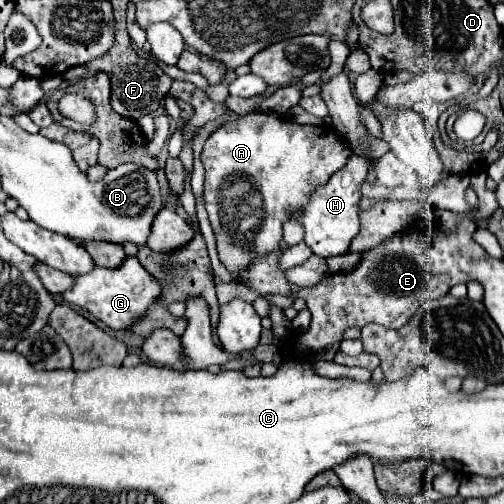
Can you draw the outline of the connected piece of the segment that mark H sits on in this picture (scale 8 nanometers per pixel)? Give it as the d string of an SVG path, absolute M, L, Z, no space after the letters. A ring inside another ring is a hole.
M353 154L349 158L349 164L335 172L325 186L317 186L313 194L309 196L309 202L303 208L289 210L289 220L297 220L303 230L305 238L303 242L313 250L319 258L339 256L349 250L351 240L359 232L359 200L361 200L361 184L367 178L369 162L363 156Z

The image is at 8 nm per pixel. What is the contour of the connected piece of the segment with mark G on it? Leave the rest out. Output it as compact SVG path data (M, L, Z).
M127 256L121 268L95 266L91 272L75 276L73 288L65 290L61 296L65 302L89 310L107 326L115 330L127 330L147 310L147 306L157 300L159 292L161 284L149 272L145 272L145 268L139 264L135 256Z

